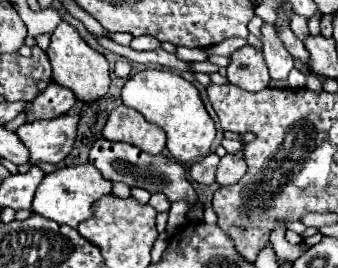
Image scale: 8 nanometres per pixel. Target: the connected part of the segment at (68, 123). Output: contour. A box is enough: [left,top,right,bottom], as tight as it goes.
[16,114,76,164]

